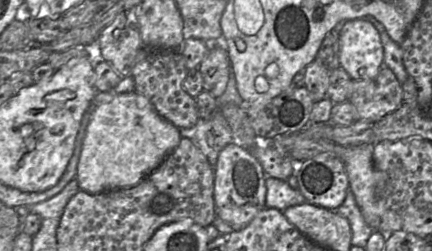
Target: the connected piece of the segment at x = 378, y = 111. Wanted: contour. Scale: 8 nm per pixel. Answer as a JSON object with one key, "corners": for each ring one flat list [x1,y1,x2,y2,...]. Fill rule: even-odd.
{"corners":[[382,66,375,78,353,80,348,101,356,108,359,120,375,123,403,104,403,88,392,70]]}

